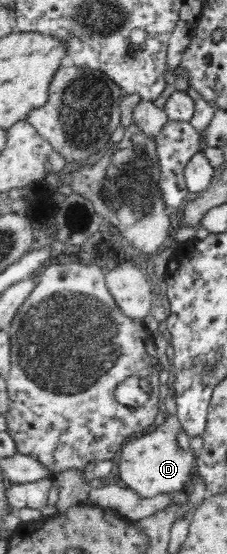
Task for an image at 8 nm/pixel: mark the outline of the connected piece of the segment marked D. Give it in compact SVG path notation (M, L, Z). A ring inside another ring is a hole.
M169 415L152 434L124 443L117 464L121 483L137 492L141 498L151 498L161 493L182 493L193 472L193 456L187 456L187 452L177 446L177 433L181 428L178 417Z

